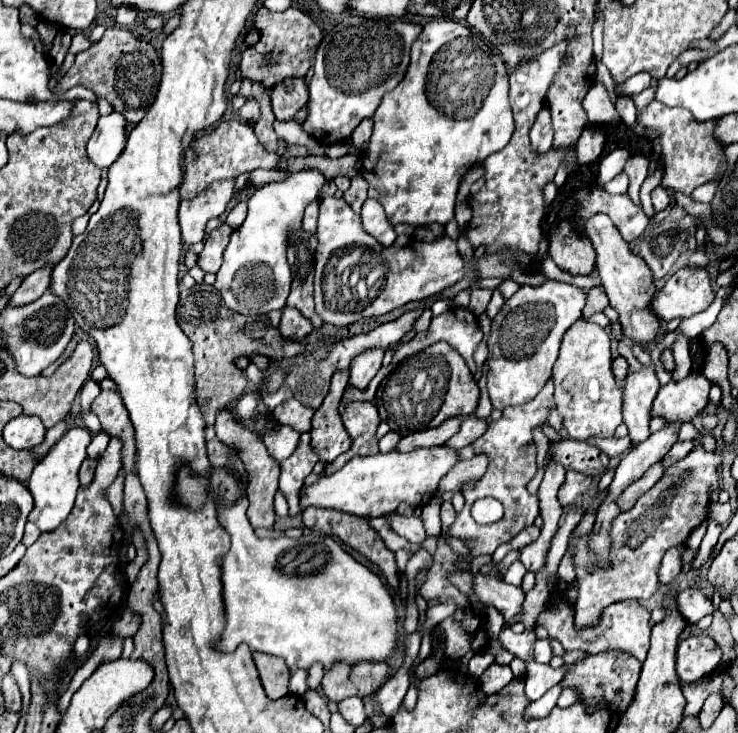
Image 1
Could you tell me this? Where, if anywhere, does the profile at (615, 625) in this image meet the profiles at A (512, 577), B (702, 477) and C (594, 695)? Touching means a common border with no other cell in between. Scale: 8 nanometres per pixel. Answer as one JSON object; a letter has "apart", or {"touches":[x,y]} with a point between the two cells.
{"A":"apart","B":{"touches":[600,612]},"C":{"touches":[619,651]}}

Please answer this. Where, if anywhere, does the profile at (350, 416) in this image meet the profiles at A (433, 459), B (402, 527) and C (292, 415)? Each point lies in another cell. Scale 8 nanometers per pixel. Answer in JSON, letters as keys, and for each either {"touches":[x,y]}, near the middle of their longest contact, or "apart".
{"A":{"touches":[349,460]},"B":"apart","C":"apart"}

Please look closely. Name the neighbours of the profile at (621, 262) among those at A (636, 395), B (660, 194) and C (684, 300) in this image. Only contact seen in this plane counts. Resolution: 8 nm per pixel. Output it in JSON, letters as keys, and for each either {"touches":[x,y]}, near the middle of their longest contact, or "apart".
{"A":{"touches":[651,340]},"B":"apart","C":{"touches":[649,308]}}

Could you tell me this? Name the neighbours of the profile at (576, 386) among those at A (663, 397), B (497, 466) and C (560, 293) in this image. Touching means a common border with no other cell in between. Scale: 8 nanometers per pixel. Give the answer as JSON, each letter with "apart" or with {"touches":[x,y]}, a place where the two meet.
{"A":"apart","B":{"touches":[553,392]},"C":{"touches":[560,343]}}

